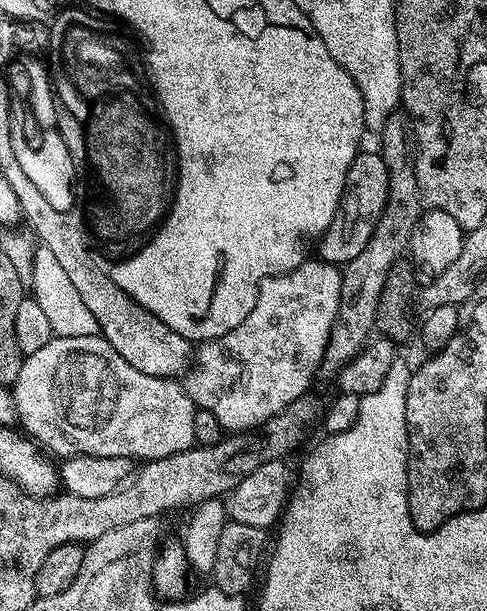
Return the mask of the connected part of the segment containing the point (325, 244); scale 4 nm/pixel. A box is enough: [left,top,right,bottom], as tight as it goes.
[316,152,389,267]

